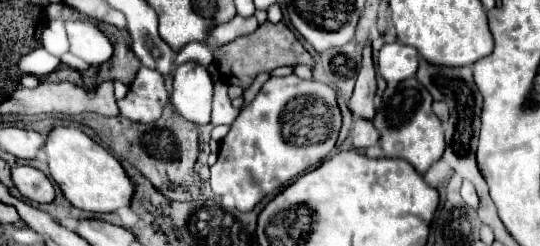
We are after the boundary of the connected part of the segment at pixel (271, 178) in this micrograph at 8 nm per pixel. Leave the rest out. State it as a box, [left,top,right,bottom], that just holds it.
[210,74,342,212]

